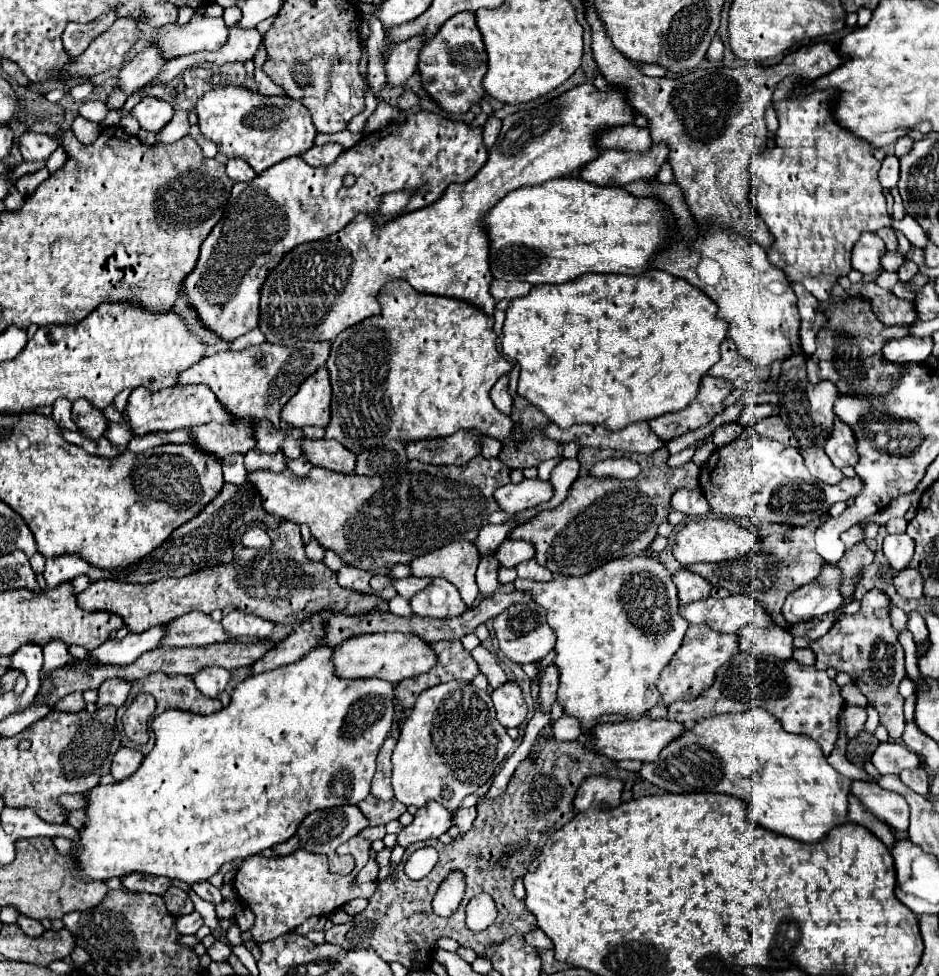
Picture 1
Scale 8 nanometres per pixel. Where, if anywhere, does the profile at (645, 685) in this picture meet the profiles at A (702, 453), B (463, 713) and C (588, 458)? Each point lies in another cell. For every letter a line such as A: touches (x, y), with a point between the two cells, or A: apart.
A: apart
B: apart
C: touches (599, 566)

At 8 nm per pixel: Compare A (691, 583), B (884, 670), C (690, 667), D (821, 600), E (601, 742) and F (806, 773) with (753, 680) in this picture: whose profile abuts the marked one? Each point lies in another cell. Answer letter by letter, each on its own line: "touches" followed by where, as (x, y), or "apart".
A: apart
B: touches (818, 669)
C: touches (706, 687)
D: apart
E: touches (676, 721)
F: touches (774, 716)

